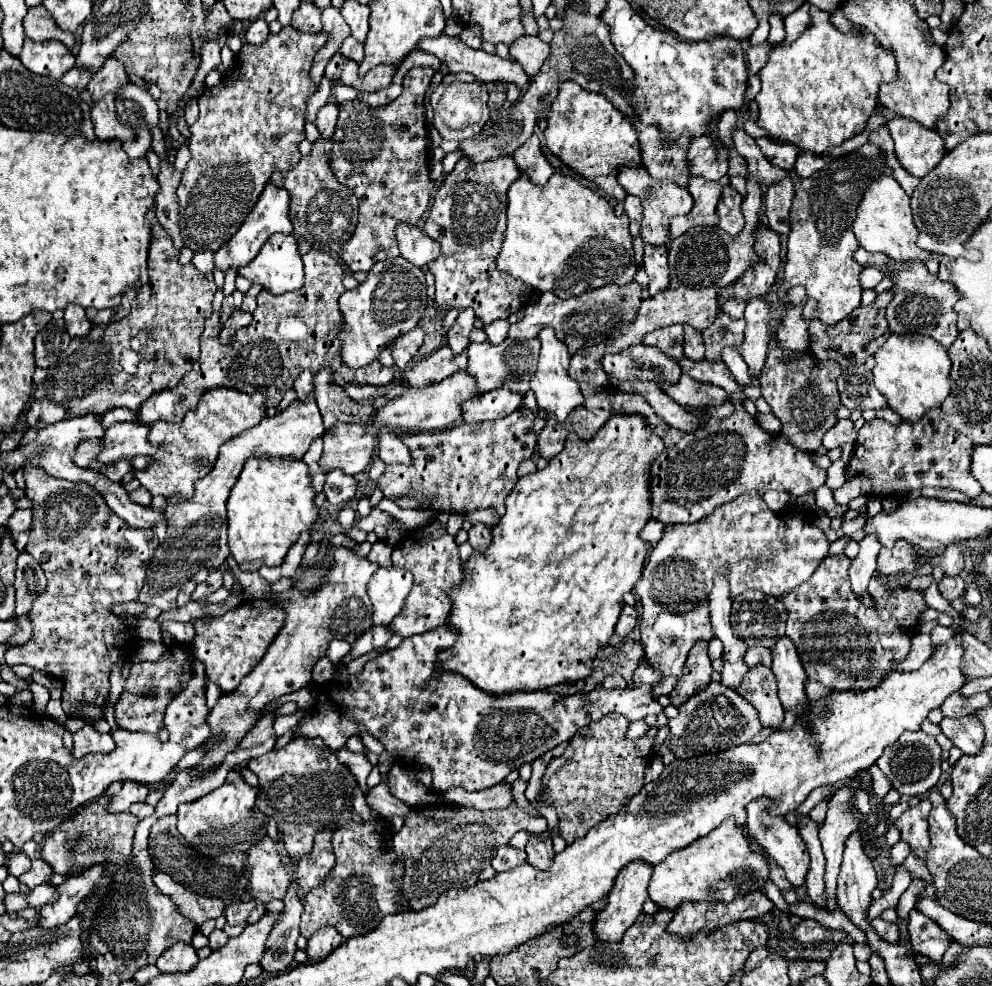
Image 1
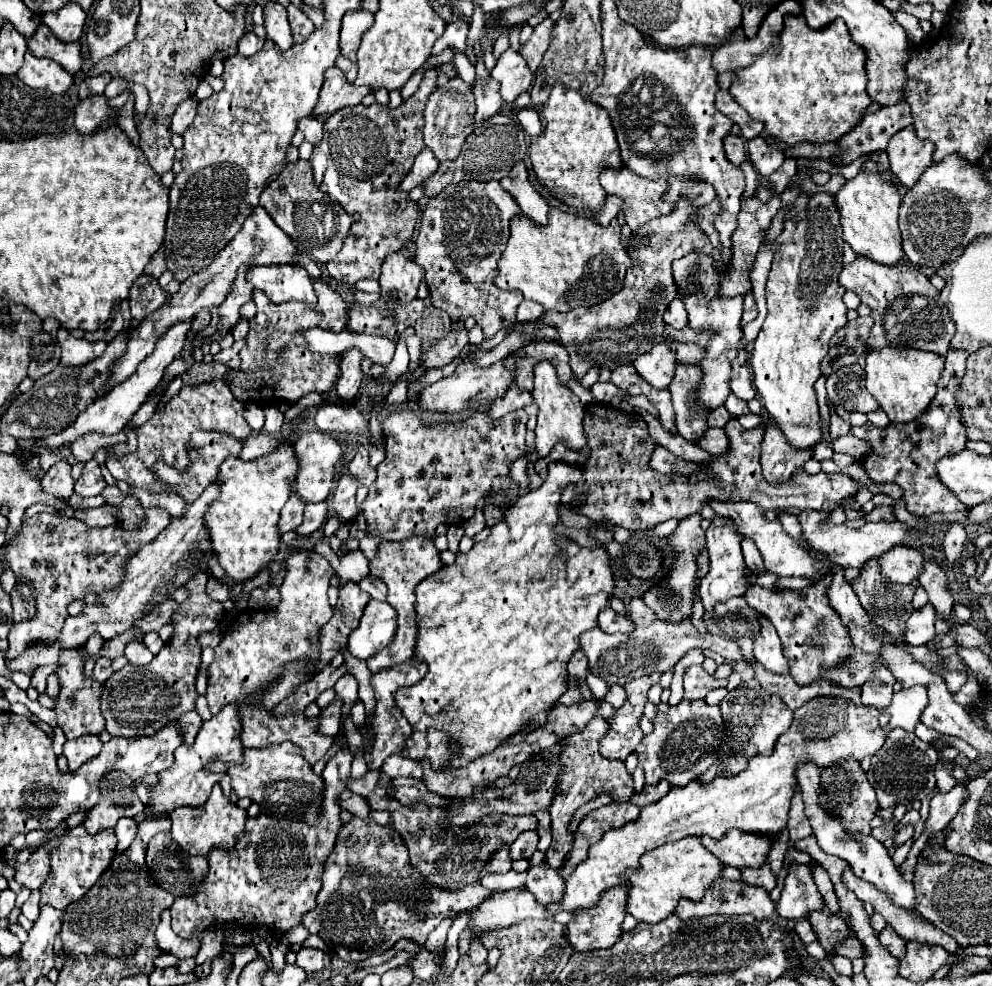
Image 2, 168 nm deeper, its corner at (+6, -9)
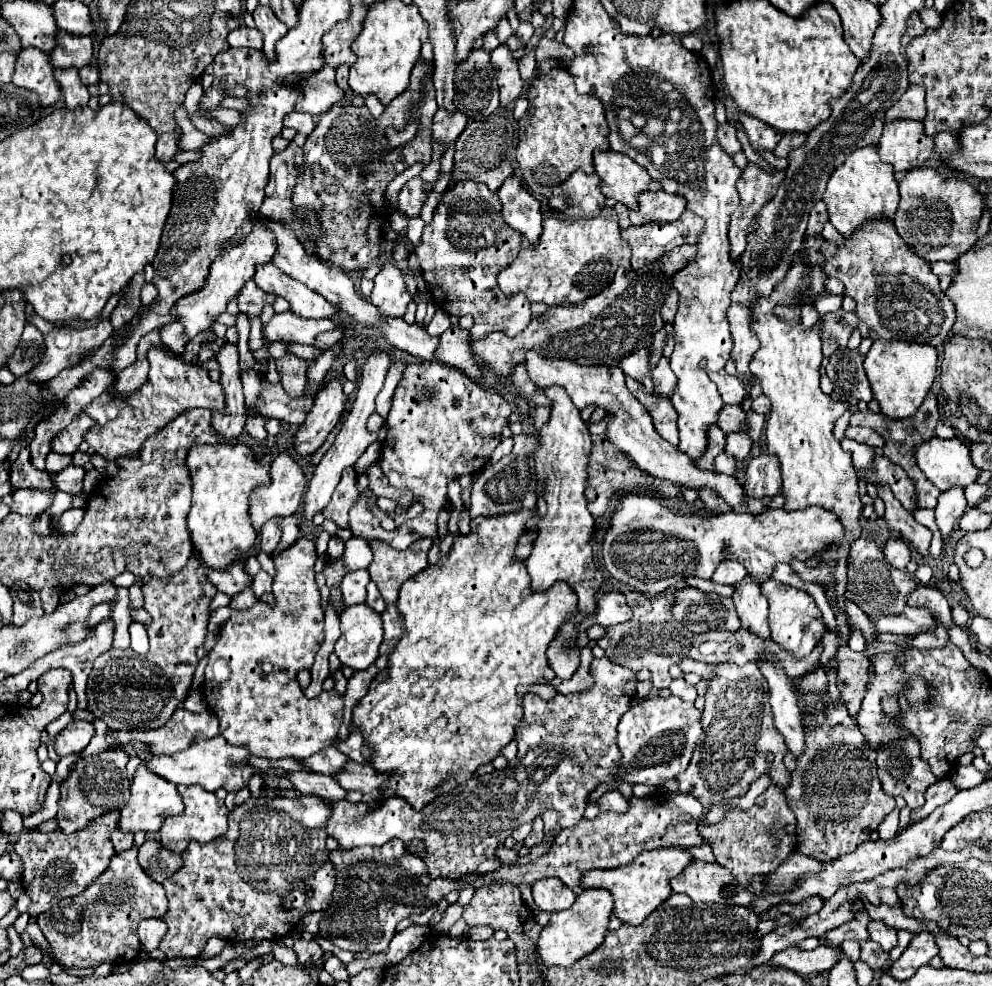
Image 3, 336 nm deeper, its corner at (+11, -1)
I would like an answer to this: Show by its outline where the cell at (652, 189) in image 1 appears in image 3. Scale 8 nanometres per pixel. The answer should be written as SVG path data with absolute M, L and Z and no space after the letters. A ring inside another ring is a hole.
M597 149L593 153L593 165L601 179L601 193L627 205L629 209L637 209L639 193L661 189L661 183L651 179L639 163L617 151Z

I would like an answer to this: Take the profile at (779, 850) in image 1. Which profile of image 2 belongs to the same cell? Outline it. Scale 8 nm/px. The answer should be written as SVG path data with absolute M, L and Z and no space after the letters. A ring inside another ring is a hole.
M792 861L790 865L786 865L784 889L782 889L782 897L776 907L776 913L784 919L800 919L800 917L806 917L810 911L818 911L818 909L822 909L822 895L818 893L818 887L810 875L810 867Z

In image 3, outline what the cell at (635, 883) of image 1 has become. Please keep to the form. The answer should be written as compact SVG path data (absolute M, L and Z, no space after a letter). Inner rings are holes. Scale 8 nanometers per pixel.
M587 889L577 895L573 907L553 913L549 923L543 927L537 941L537 959L545 967L571 967L575 961L597 949L607 933L609 915L613 911L613 897L605 889Z

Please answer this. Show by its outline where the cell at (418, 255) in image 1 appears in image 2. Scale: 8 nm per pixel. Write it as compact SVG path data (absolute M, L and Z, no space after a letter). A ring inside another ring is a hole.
M394 251L382 263L380 287L384 297L396 297L400 301L412 301L416 297L418 285L424 279L424 271L402 251Z

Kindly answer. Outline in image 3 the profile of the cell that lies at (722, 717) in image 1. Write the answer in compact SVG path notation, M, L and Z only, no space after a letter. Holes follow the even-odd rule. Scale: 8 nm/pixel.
M673 695L667 699L643 699L635 707L631 707L617 725L617 747L621 751L617 775L621 783L629 783L631 787L637 783L659 787L685 771L695 749L695 741L703 731L699 719L701 711L697 711L693 703L687 703Z

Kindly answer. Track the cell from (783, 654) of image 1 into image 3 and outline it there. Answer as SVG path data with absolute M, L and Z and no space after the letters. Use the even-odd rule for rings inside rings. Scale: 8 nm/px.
M749 575L735 583L735 591L731 595L739 619L743 627L761 635L761 639L769 639L769 625L767 625L767 599L761 595L759 583Z

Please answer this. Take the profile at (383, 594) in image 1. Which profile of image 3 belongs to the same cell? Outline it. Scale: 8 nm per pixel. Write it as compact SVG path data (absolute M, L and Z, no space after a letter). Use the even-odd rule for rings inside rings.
M365 603L345 607L341 613L341 637L335 645L335 653L343 665L353 671L367 669L377 659L381 641L381 615L371 611Z

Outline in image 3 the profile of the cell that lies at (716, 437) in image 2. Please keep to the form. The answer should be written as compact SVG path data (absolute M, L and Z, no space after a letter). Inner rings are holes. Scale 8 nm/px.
M729 433L729 435L727 435L727 447L725 447L725 453L733 455L733 457L737 459L739 467L737 467L735 477L737 477L739 481L745 481L743 461L749 457L751 447L753 447L753 439L751 439L747 433Z

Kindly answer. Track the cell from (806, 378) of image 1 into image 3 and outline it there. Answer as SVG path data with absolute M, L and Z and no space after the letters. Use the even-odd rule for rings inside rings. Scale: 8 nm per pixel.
M767 455L755 457L745 473L745 495L753 499L775 497L781 491L781 473L777 469L777 459Z

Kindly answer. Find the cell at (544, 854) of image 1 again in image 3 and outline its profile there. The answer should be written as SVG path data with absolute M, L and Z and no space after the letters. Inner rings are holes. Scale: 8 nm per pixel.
M549 877L533 883L533 899L541 911L557 913L569 909L575 903L575 893L565 883L561 883L561 879Z

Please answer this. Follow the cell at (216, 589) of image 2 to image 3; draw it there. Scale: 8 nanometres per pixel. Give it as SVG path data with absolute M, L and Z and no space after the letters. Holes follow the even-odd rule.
M237 561L229 569L225 569L225 571L221 571L221 569L209 569L209 581L219 591L223 591L229 597L233 597L235 593L241 593L247 585L251 585L253 579L245 573L243 561Z

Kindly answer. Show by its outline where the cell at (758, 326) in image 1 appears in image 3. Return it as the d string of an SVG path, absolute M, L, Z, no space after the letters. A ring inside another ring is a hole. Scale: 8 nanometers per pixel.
M725 371L711 373L709 377L719 387L719 393L723 397L725 405L741 405L741 401L745 399L745 385L739 377L731 377Z

